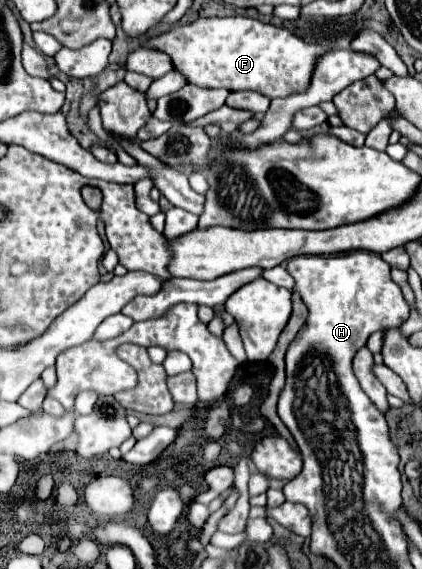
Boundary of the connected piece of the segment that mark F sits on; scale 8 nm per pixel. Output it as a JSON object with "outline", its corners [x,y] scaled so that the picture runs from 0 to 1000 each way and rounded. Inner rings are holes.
{"outline":[[[576,28],[472,32],[457,42],[419,46],[391,60],[396,81],[382,77],[382,63],[358,67],[344,81],[396,91],[410,116],[448,148],[476,155],[538,155],[547,162],[604,158],[633,165],[633,172],[675,172],[694,162],[718,162],[732,151],[751,102],[765,95],[765,81],[727,77],[675,49]]]}

